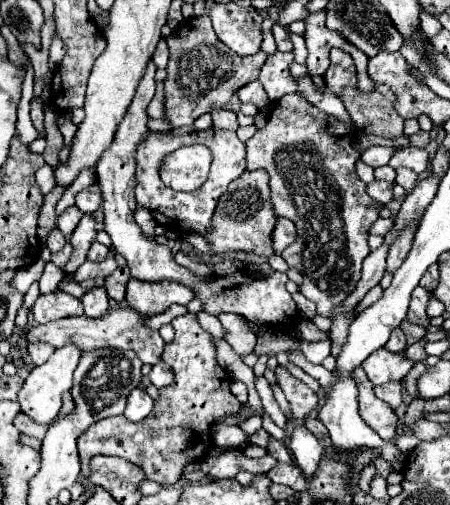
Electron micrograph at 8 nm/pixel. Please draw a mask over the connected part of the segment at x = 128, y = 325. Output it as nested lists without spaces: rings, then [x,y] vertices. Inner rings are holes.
[[[110,308],[110,312],[104,318],[86,318],[86,316],[76,316],[76,318],[64,318],[56,320],[52,324],[44,326],[34,326],[28,332],[22,334],[22,338],[32,344],[32,342],[48,342],[54,348],[62,348],[64,344],[76,344],[82,350],[98,350],[98,348],[118,348],[118,350],[134,350],[136,356],[144,364],[156,364],[160,362],[162,350],[164,350],[164,340],[158,332],[146,328],[142,324],[144,316],[138,312],[132,312],[132,308]]]

